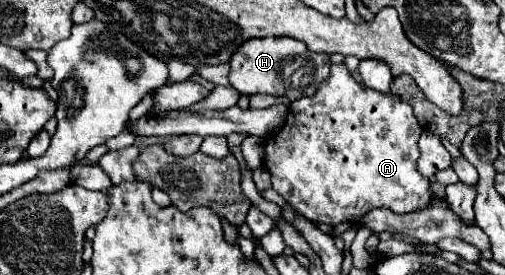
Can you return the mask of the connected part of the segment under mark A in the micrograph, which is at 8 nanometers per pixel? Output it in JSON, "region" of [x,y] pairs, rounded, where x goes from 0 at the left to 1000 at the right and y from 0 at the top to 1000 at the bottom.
{"region":[[[659,233],[651,284],[632,305],[620,349],[600,349],[572,378],[564,458],[525,516],[521,596],[541,640],[541,691],[620,807],[667,822],[671,807],[699,800],[699,785],[715,785],[715,771],[750,749],[770,756],[782,778],[826,771],[877,727],[877,713],[865,713],[853,691],[850,647],[826,618],[826,582],[834,567],[826,516],[834,480],[838,465],[806,371],[774,335],[747,335],[715,313],[683,233]]]}

